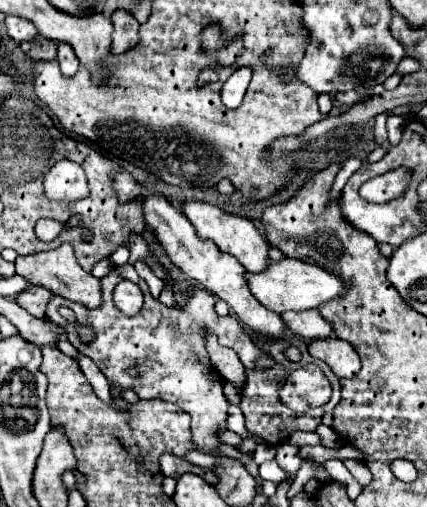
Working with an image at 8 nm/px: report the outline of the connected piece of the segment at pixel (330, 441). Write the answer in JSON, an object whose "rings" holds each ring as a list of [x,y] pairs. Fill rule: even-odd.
{"rings":[[[320,423],[316,428],[315,432],[320,436],[322,440],[322,445],[327,448],[340,448],[344,445],[341,443],[340,437],[332,430],[331,427]]]}

